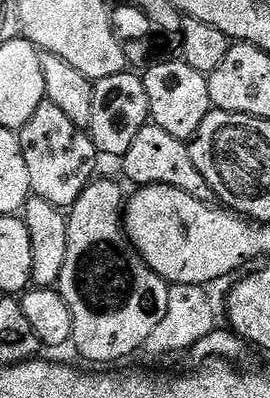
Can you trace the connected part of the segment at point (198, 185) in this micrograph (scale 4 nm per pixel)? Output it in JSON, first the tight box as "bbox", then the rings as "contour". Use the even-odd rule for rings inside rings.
{"bbox":[122,124,213,202],"contour":[[[155,124],[146,125],[142,132],[138,132],[134,144],[130,144],[130,152],[124,154],[122,165],[124,174],[133,182],[133,187],[173,186],[203,202],[213,201],[213,192],[206,184],[202,172],[194,168],[189,143],[185,139],[170,136],[170,132],[158,128]]]}

